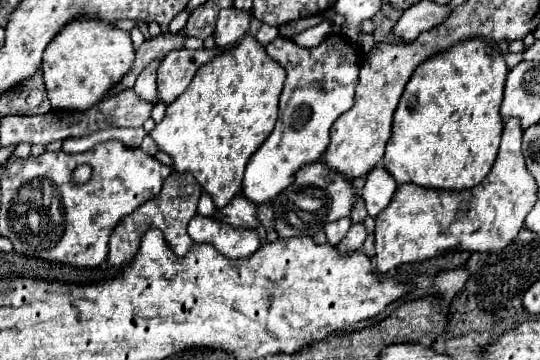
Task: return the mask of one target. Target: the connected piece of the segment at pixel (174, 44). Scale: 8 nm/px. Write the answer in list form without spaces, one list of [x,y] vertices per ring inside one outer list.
[[[168,33],[168,35],[158,35],[154,39],[148,39],[140,45],[140,49],[136,51],[136,59],[130,67],[130,71],[124,75],[124,81],[120,81],[120,85],[124,89],[132,89],[134,87],[134,81],[136,77],[140,75],[140,71],[152,61],[152,59],[162,59],[166,57],[172,49],[182,49],[184,47],[184,37],[180,33]]]

